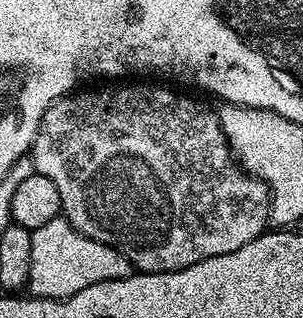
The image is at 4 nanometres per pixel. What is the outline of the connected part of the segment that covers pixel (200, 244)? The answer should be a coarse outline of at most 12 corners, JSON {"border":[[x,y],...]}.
{"border":[[80,89],[30,156],[72,230],[140,273],[234,253],[267,185],[221,116]]}

